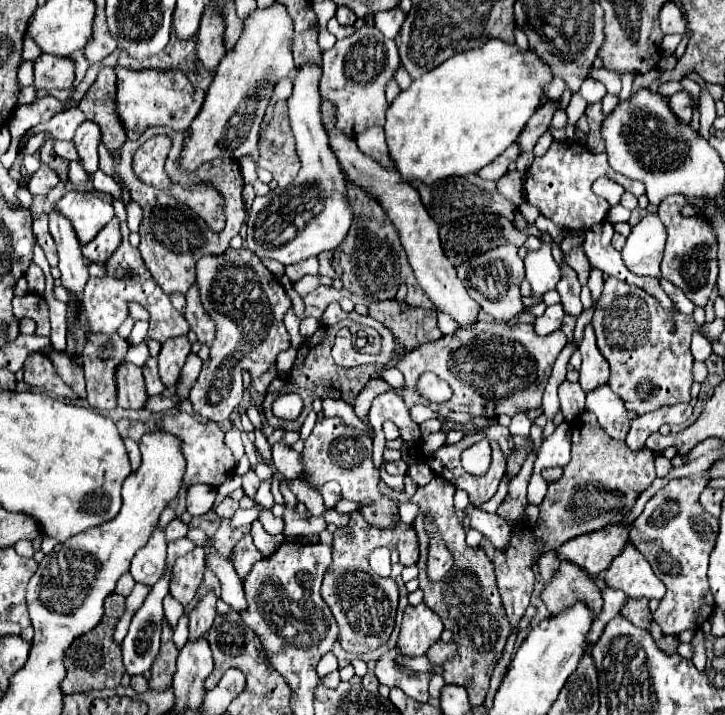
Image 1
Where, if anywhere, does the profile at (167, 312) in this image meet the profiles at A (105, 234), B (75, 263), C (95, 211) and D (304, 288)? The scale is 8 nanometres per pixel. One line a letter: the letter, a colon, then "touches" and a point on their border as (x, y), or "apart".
A: touches (121, 239)
B: touches (83, 289)
C: touches (113, 207)
D: apart

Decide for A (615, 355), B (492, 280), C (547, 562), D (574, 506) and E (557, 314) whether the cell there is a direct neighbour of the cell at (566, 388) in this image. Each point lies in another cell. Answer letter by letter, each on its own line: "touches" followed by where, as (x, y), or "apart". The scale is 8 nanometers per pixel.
A: apart
B: apart
C: apart
D: touches (577, 416)
E: apart

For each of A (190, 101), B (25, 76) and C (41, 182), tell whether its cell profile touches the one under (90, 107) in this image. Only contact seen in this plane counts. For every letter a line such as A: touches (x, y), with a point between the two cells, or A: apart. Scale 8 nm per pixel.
A: touches (116, 104)
B: apart
C: apart

